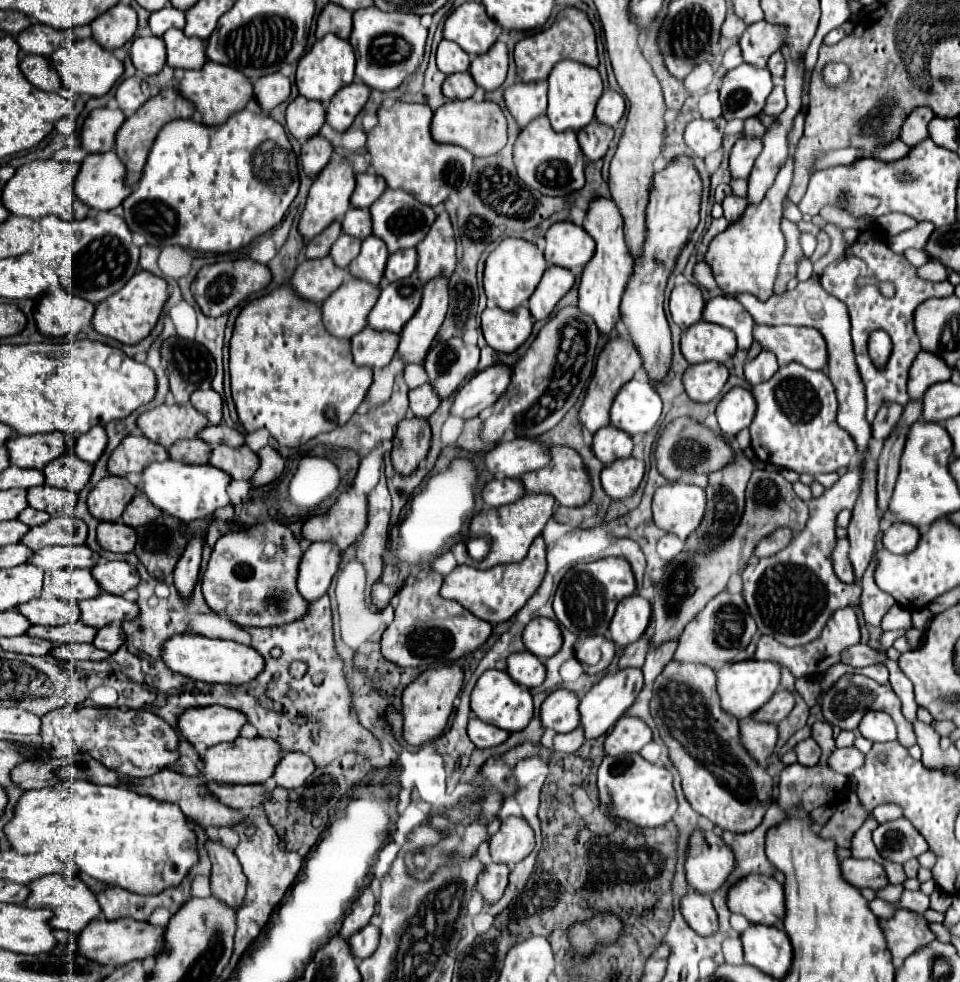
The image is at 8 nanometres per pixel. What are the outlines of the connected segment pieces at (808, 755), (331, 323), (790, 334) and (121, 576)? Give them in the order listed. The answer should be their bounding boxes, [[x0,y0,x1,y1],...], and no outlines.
[[794,738,820,766],[322,278,380,338],[754,326,826,370],[90,562,140,594]]

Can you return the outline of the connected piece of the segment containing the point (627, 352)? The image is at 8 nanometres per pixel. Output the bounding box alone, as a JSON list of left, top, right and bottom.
[578,338,642,434]

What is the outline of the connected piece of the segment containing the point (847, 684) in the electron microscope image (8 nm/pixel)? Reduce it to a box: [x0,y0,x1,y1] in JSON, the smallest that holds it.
[822,674,916,748]

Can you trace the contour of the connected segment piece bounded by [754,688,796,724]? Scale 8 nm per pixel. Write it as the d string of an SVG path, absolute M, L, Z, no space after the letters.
M780 688L778 694L774 694L774 698L770 698L770 702L766 706L762 706L762 710L758 714L754 714L754 718L778 724L780 720L784 720L792 712L794 704L796 704L794 694Z

